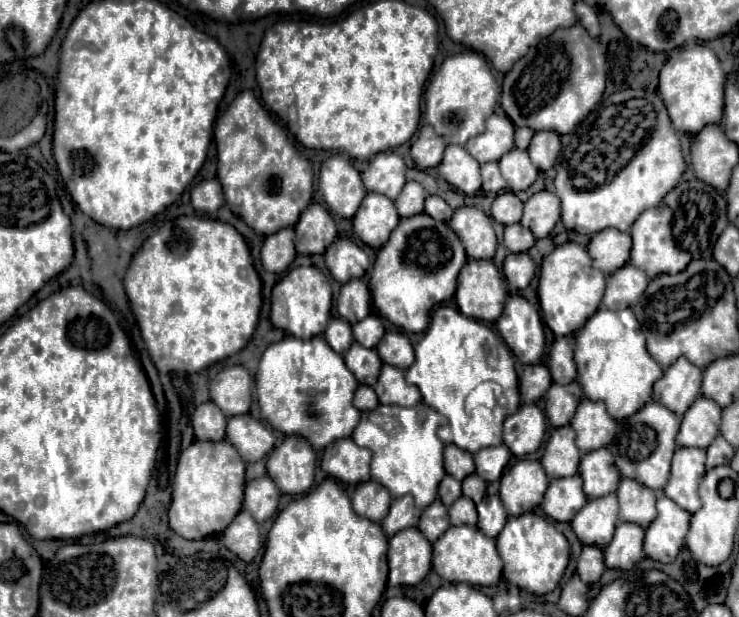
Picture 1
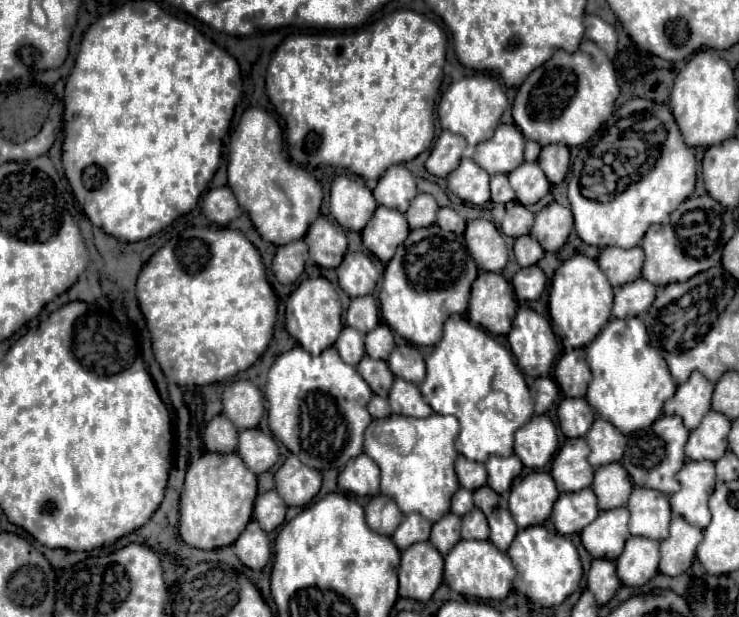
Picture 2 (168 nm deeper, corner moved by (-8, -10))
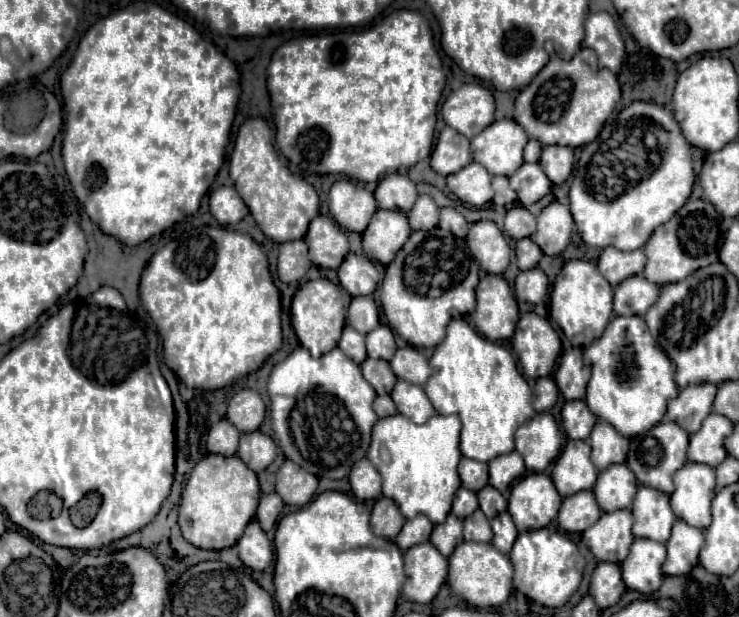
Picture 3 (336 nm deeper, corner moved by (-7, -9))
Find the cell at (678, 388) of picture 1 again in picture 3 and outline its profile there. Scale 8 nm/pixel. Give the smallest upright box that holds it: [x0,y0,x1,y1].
[666,384,718,434]

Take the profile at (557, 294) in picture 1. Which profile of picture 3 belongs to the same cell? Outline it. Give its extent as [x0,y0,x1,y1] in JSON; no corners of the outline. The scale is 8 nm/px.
[550,260,614,348]

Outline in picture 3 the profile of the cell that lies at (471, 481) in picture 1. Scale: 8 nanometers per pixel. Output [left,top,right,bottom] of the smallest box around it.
[478,486,506,520]

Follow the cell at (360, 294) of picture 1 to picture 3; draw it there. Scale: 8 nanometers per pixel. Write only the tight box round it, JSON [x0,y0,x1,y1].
[348,296,380,334]

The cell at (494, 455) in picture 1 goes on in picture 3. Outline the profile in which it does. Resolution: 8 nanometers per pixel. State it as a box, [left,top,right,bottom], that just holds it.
[488,452,526,494]

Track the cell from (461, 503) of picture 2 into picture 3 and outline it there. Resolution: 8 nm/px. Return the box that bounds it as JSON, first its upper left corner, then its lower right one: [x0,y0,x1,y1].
[452,486,478,518]

